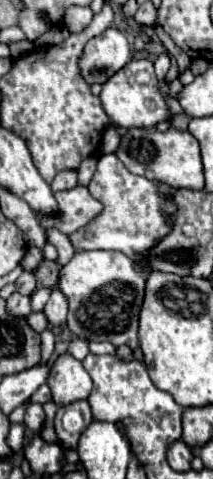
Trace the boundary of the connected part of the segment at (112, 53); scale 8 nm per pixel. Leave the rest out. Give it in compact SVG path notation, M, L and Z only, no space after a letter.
M107 28L105 32L87 42L79 68L87 84L103 84L129 60L131 48L125 34L119 32L117 28Z

